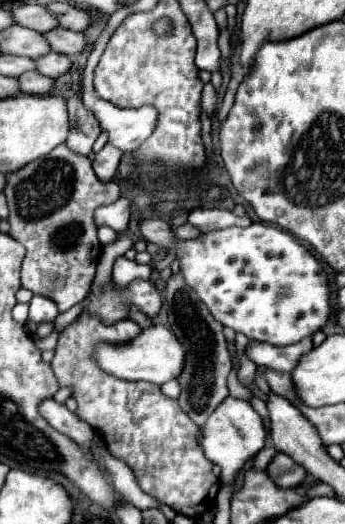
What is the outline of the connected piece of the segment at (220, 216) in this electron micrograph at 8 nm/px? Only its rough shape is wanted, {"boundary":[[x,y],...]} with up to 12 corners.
{"boundary":[[200,207],[190,211],[188,223],[202,233],[248,227],[248,215],[238,217],[228,209]]}

